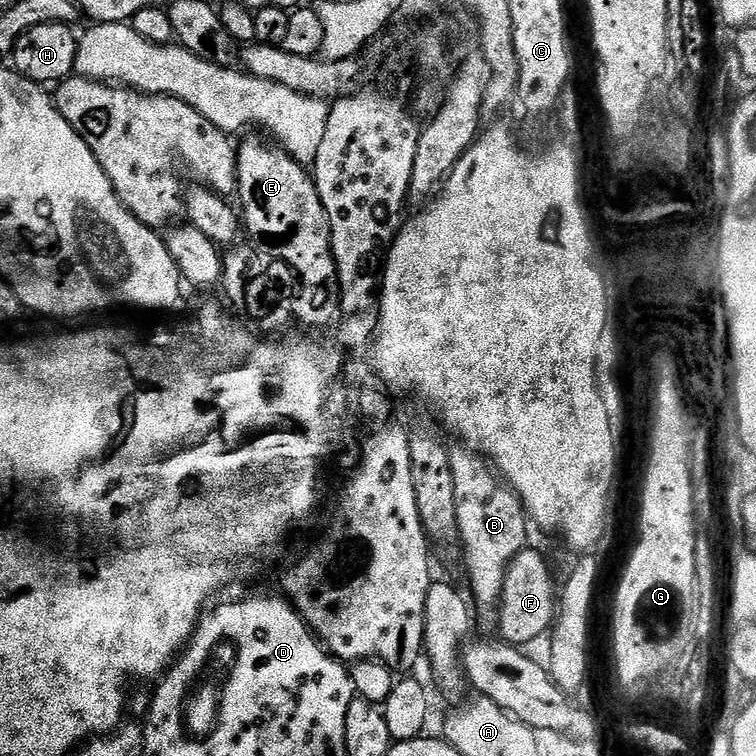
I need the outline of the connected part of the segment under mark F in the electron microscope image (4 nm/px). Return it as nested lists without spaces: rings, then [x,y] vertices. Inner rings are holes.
[[[529,546],[520,552],[508,566],[504,579],[504,592],[500,596],[500,632],[513,646],[532,644],[540,635],[553,627],[558,611],[558,588],[552,585],[552,572],[540,552]]]

